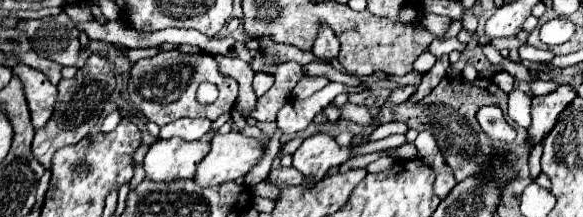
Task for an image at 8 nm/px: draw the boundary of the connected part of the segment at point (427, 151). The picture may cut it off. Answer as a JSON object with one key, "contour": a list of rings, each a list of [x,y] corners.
{"contour":[[[419,132],[415,146],[425,162],[432,162],[430,165],[434,170],[442,169],[446,165],[444,155],[437,148],[437,142],[431,132]]]}

